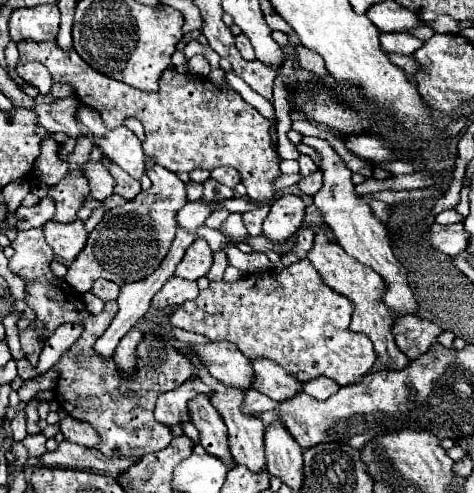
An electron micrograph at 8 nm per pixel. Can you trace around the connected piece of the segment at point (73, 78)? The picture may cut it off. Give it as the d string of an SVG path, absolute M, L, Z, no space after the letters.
M22 40L18 42L18 52L22 64L40 62L52 74L52 82L72 86L78 100L102 116L106 128L118 128L128 116L136 116L144 124L146 156L156 164L176 174L196 168L214 170L218 166L232 166L240 172L250 200L268 204L274 198L272 182L280 176L282 158L270 136L272 120L246 104L232 88L218 88L210 78L180 74L168 68L162 74L158 92L142 92L96 72L76 50L62 50L56 42Z

